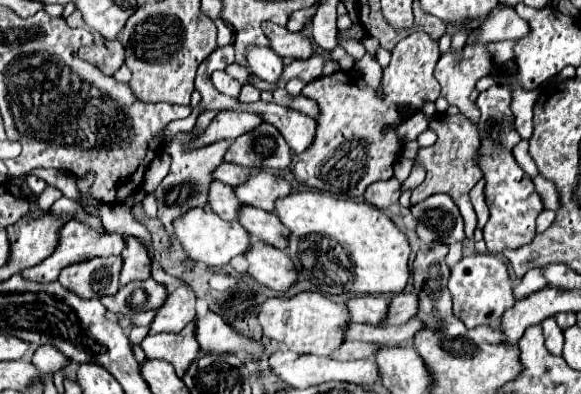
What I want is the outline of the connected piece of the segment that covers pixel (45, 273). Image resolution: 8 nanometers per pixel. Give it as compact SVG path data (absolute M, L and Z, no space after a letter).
M71 219L59 233L61 241L59 241L59 247L55 249L55 253L51 257L47 257L43 263L39 263L37 267L33 269L25 269L21 275L29 281L37 281L37 283L49 283L49 281L55 281L59 271L67 265L73 265L73 263L79 263L79 261L87 261L87 259L93 259L93 257L111 257L111 255L121 255L121 249L125 249L125 239L117 233L99 233L97 229L93 227L87 227L85 223L79 223L77 219Z

